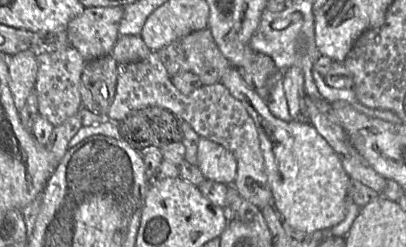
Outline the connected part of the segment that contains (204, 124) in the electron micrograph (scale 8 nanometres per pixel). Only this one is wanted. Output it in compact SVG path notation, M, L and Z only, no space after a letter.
M157 51L133 63L118 63L118 80L114 101L106 114L110 120L121 121L132 111L146 106L159 106L186 121L200 136L224 146L236 158L237 176L232 185L254 206L273 205L264 158L260 147L258 128L245 106L232 96L221 82L203 84L190 94L181 93L158 57Z

